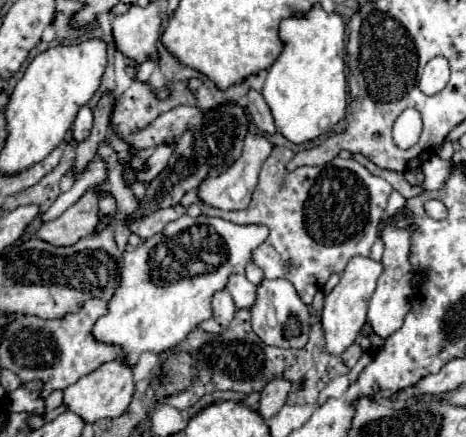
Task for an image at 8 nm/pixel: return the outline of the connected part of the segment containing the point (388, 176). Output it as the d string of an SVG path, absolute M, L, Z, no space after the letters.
M356 155L356 159L360 161L360 163L364 163L366 165L366 169L372 173L372 175L378 175L378 177L382 177L382 179L386 179L402 197L406 197L406 199L410 199L410 197L416 197L416 195L420 195L422 193L422 189L420 187L412 187L406 179L404 179L404 175L402 173L396 173L396 171L388 171L388 169L380 169L380 167L376 167L372 161L368 161L368 159L364 159L364 157L360 157L360 155Z

